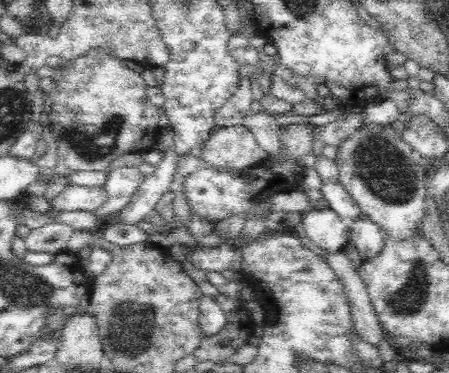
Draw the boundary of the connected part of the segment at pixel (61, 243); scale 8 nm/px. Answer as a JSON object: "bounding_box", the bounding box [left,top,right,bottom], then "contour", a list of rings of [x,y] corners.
{"bounding_box":[23,223,73,255],"contour":[[[48,223],[42,228],[30,230],[23,238],[24,246],[28,252],[48,252],[57,255],[66,251],[73,231],[66,224]]]}

